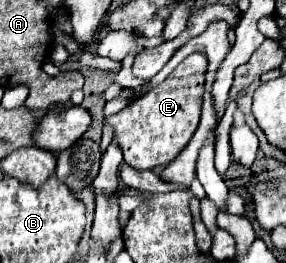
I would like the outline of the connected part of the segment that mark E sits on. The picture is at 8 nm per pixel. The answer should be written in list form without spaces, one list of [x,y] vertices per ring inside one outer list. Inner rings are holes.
[[[189,55],[161,85],[137,97],[121,113],[105,119],[105,123],[111,123],[115,127],[113,141],[117,141],[119,147],[123,149],[123,157],[129,167],[149,171],[175,161],[175,157],[183,151],[187,141],[191,141],[199,125],[205,73],[207,73],[207,57]]]

